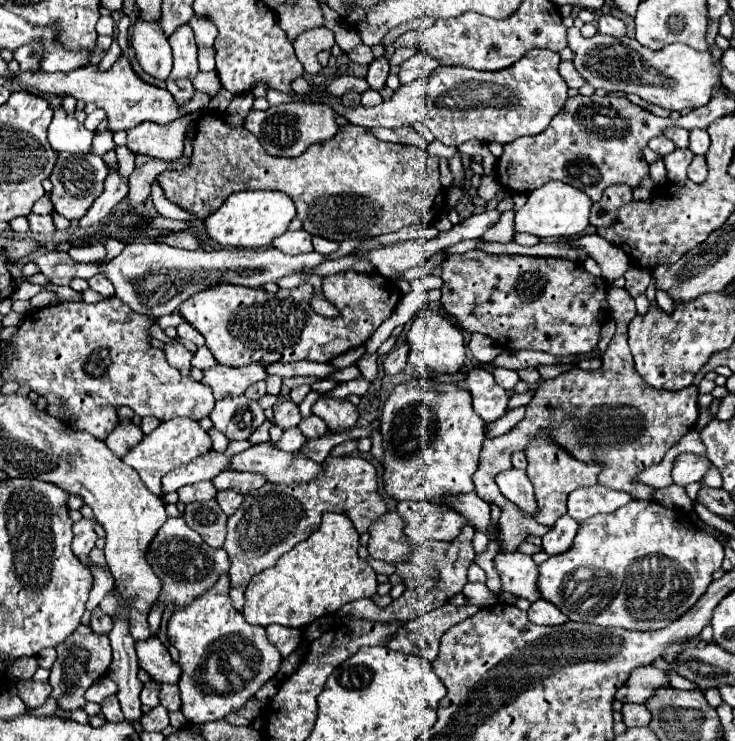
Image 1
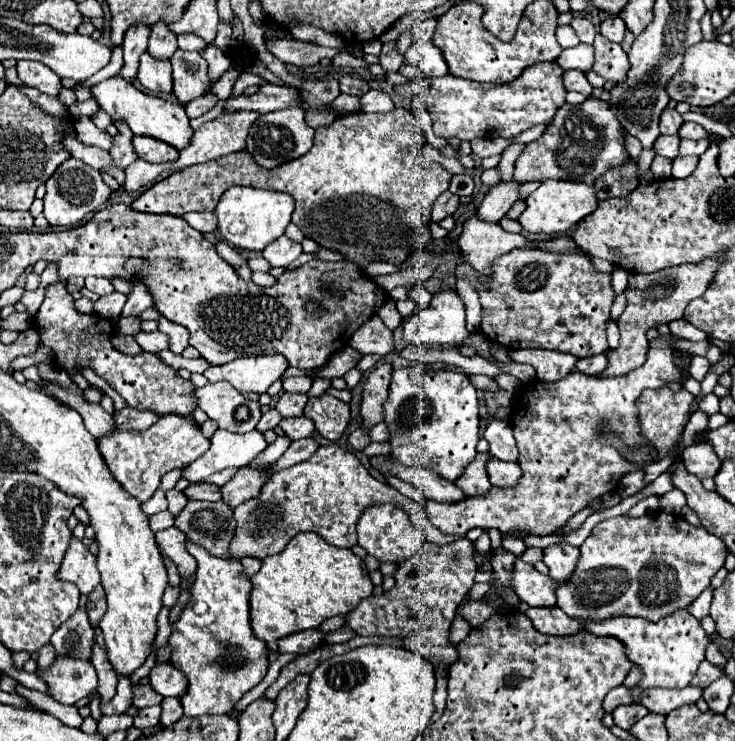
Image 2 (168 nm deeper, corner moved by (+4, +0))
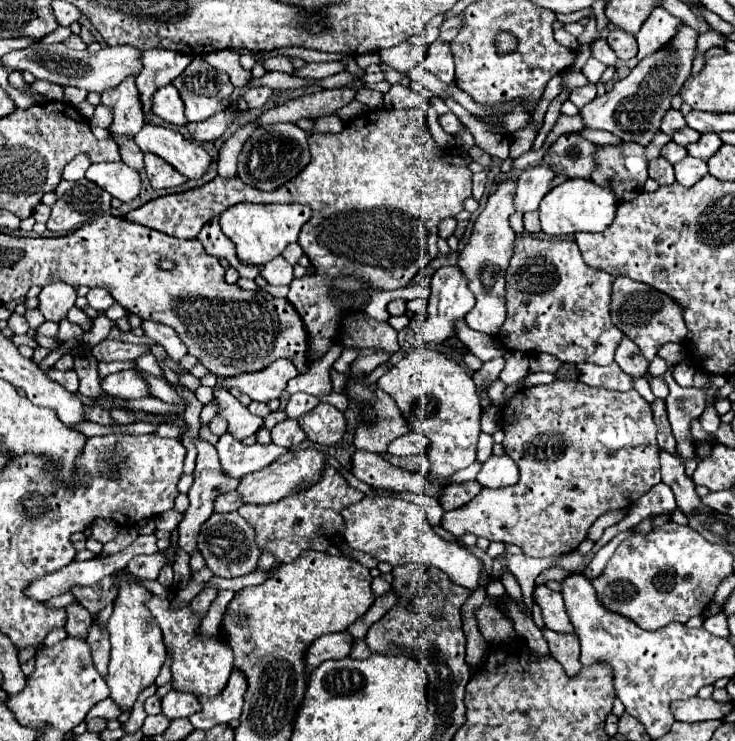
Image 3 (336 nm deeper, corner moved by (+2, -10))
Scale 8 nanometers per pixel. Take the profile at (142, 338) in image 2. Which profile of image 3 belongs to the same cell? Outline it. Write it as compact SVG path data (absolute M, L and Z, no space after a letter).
M104 340L92 348L96 360L114 362L114 360L138 360L142 354L150 352L148 344L126 344L116 340Z

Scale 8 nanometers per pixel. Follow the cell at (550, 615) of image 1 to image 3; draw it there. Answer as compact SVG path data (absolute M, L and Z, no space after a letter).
M542 628L542 634L548 642L550 654L564 666L566 674L576 676L582 668L582 664L578 660L580 658L578 638L574 634L560 634L560 632L554 632L554 630L548 630L548 628Z

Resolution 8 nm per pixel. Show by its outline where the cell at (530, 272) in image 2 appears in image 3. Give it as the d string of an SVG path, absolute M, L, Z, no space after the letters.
M516 238L514 256L506 272L506 322L498 332L498 340L508 350L524 354L552 354L560 362L590 362L606 366L614 362L614 350L622 338L622 332L614 328L610 320L610 292L614 276L594 270L584 264L574 240L536 240Z

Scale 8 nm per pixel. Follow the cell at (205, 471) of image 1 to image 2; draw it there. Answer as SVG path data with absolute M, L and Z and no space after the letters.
M218 428L210 438L208 452L194 460L182 476L190 482L200 482L224 468L242 468L250 464L260 452L264 452L266 446L268 442L258 430L248 434L232 434Z

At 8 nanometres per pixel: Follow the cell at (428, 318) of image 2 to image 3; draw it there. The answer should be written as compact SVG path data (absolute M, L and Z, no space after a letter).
M458 266L438 268L436 274L432 276L432 294L430 294L428 316L420 330L422 342L428 346L428 344L438 344L438 342L444 342L444 340L456 336L456 322L466 318L466 312L470 312L474 308L474 302L476 302L474 294L468 290L468 282L462 276Z

